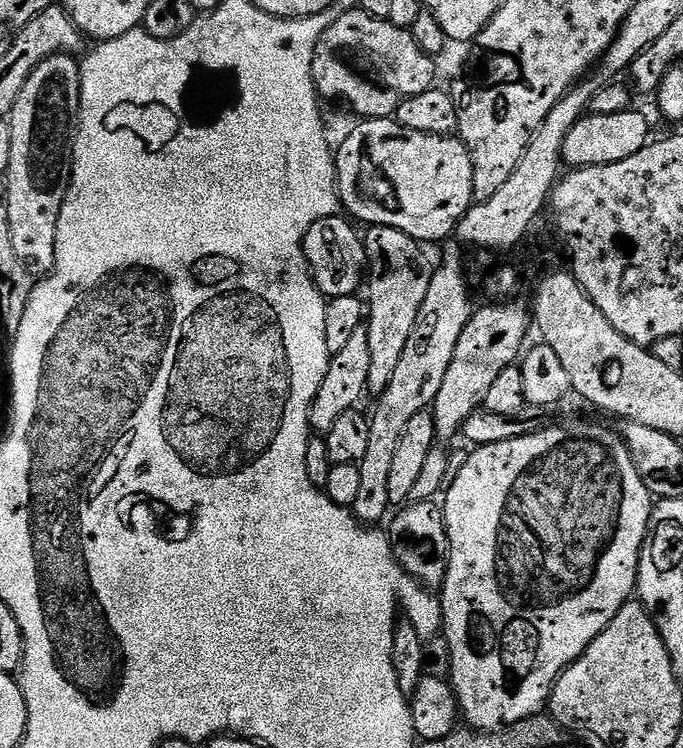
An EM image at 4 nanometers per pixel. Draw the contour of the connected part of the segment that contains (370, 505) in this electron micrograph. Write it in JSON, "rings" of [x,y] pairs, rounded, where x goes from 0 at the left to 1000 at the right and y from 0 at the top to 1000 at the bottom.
{"rings":[[[663,324],[649,328],[650,349],[637,354],[630,377],[630,389],[624,393],[624,404],[618,404],[618,414],[612,414],[612,430],[606,430],[606,447],[600,447],[600,457],[594,457],[594,468],[589,468],[589,480],[577,493],[577,505],[571,505],[571,516],[549,536],[551,547],[542,551],[542,592],[536,602],[536,612],[530,612],[527,632],[530,639],[524,654],[524,666],[518,666],[514,683],[523,695],[539,703],[551,703],[562,689],[571,684],[571,655],[568,652],[571,628],[577,606],[583,603],[583,591],[594,576],[594,568],[606,560],[606,553],[628,549],[633,539],[641,532],[641,521],[647,521],[647,509],[653,507],[653,495],[659,495],[659,484],[665,480],[665,467],[671,463],[671,452],[676,452],[676,441],[682,441],[682,430],[688,430],[694,416],[691,396],[685,392],[685,374],[679,370],[679,342],[673,332]]]}

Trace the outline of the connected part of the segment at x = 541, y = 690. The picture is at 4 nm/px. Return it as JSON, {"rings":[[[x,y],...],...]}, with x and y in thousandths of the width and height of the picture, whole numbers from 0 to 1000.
{"rings":[[[823,567],[808,575],[796,572],[747,591],[729,591],[691,602],[685,616],[669,631],[666,627],[649,659],[647,678],[656,710],[656,761],[641,801],[650,822],[647,849],[657,860],[657,880],[662,882],[662,925],[673,943],[678,967],[685,967],[681,969],[687,975],[728,979],[739,968],[792,956],[802,945],[808,916],[818,904],[858,870],[876,848],[881,848],[881,842],[887,842],[887,837],[893,837],[899,821],[905,821],[905,816],[927,801],[937,766],[937,738],[952,715],[958,664],[946,655],[922,612],[919,595],[906,582],[878,567]]]}

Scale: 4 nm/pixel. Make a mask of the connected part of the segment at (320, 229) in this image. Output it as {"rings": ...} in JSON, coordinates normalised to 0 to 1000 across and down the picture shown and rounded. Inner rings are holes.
{"rings":[[[493,286],[460,297],[460,302],[454,302],[448,313],[445,344],[457,362],[457,376],[477,398],[523,394],[534,378],[539,341],[529,311],[526,309],[521,311],[520,303],[523,305],[523,301],[514,293]]]}

